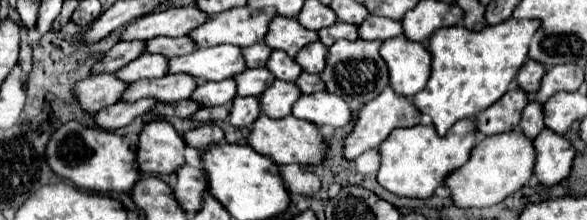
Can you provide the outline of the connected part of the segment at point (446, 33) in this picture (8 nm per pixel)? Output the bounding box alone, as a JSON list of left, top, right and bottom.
[414,18,538,134]

